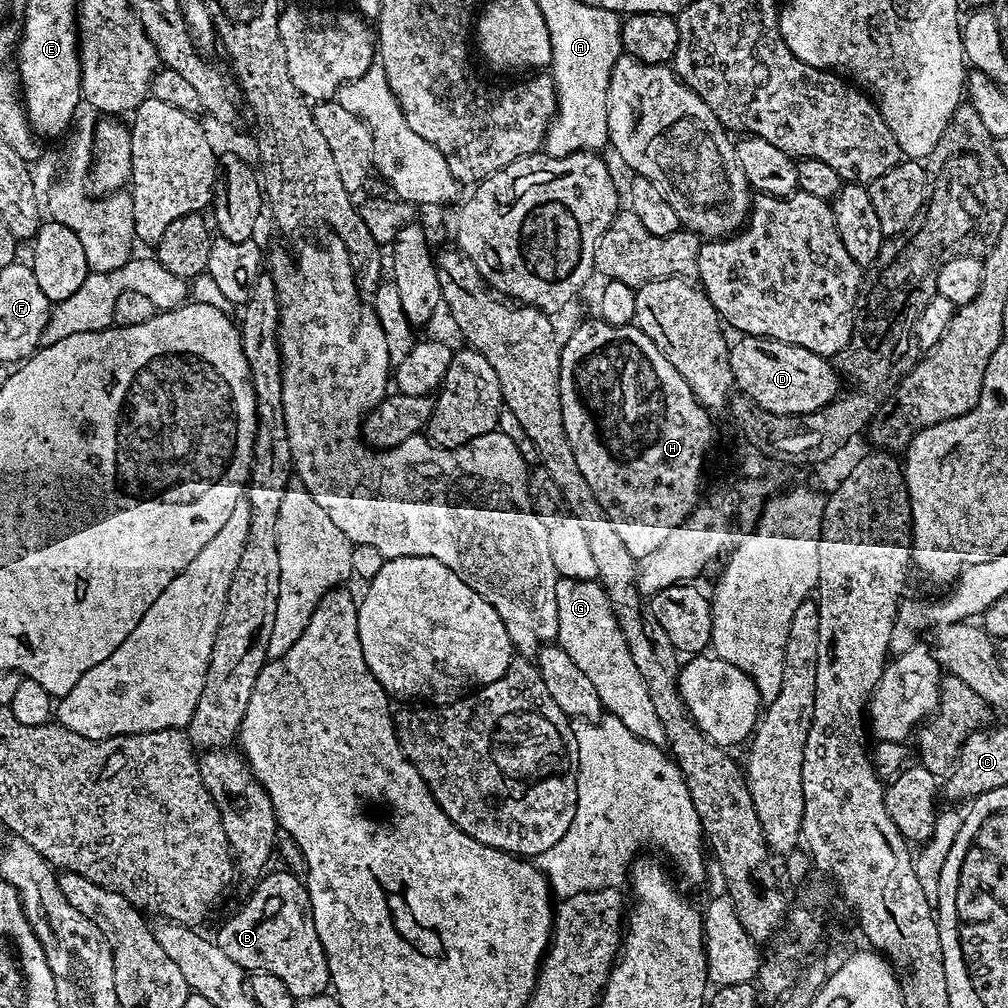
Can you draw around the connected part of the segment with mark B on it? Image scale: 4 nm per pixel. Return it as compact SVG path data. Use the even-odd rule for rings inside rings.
M271 872L255 881L248 901L217 930L214 941L245 973L274 974L290 990L293 1001L325 995L332 979L318 930L314 930L305 881L292 872Z

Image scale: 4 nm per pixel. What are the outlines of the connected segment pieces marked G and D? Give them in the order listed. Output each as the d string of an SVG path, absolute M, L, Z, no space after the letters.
M560 578L556 582L556 602L558 604L558 634L556 640L561 648L574 658L578 670L594 682L594 690L598 690L598 698L604 703L604 712L610 716L616 716L630 734L634 734L639 740L647 744L657 746L664 744L664 731L662 722L658 722L658 713L654 711L654 702L650 702L650 690L646 690L646 682L642 682L642 674L634 667L634 658L630 658L630 650L626 650L626 638L622 638L622 630L612 613L610 602L604 593L604 587L595 579L573 580Z
M741 335L739 339L728 350L732 379L735 387L740 387L744 391L741 393L763 412L788 416L810 415L826 408L841 391L831 359L802 346L778 342L765 336Z

